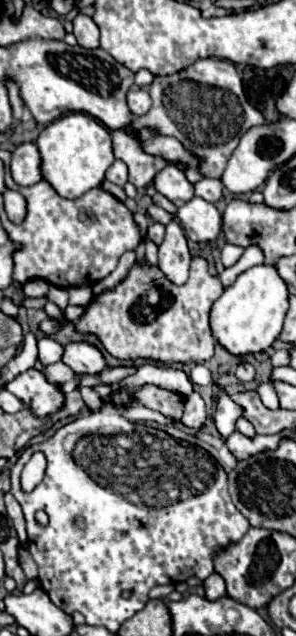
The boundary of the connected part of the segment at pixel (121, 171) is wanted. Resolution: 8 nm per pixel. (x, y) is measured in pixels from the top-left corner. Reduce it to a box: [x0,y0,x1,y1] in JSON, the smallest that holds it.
[106,160,128,186]

